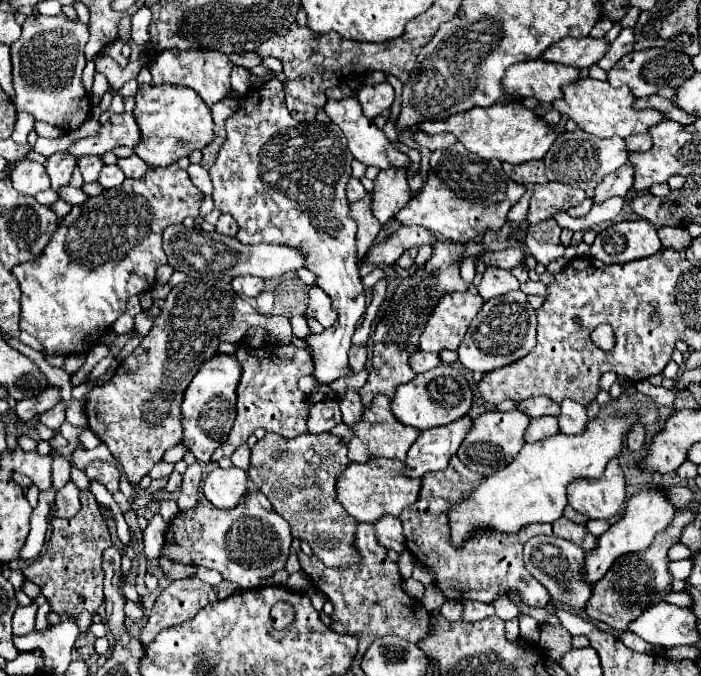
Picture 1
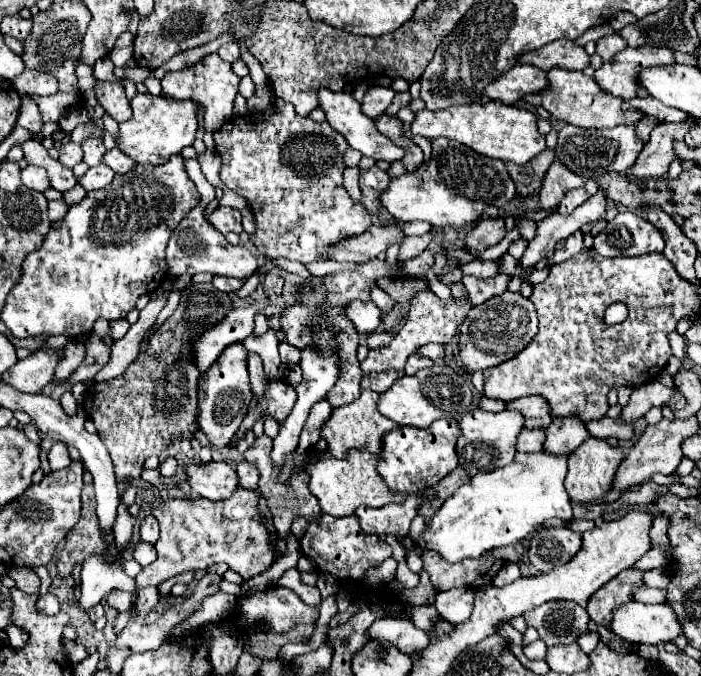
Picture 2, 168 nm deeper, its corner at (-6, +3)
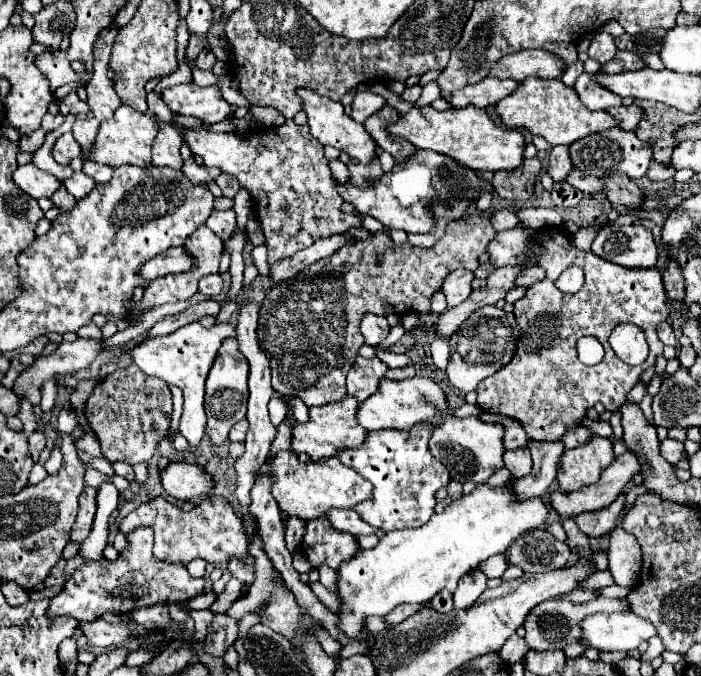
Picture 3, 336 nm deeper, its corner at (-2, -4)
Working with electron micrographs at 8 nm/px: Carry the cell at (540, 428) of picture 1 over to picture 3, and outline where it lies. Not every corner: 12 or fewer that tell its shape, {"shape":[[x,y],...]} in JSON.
{"shape":[[527,447],[505,451],[503,461],[513,477],[531,473]]}

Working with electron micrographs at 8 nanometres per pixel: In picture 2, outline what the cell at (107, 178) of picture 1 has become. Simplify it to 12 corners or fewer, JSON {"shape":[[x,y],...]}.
{"shape":[[97,164],[81,178],[81,186],[91,190],[105,188],[115,172]]}

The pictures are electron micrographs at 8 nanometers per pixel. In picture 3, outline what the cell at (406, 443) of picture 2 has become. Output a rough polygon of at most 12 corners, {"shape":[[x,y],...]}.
{"shape":[[431,423],[371,431],[337,453],[373,485],[357,515],[383,531],[433,515],[449,471]]}

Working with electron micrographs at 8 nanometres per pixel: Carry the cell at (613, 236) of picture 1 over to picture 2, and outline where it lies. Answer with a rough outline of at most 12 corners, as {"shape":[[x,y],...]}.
{"shape":[[619,212],[597,236],[601,256],[663,252],[661,232]]}

